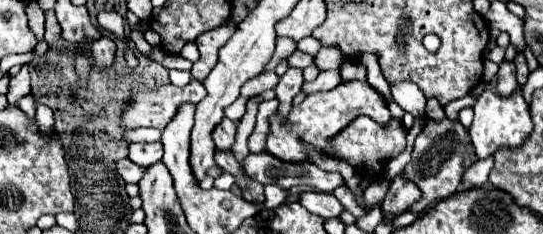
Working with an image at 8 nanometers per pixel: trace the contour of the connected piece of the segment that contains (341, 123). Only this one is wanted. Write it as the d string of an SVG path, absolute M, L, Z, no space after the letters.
M350 80L350 82L338 84L334 90L308 94L302 104L292 106L288 124L282 124L278 114L270 118L270 134L266 142L266 152L286 162L300 162L300 160L306 160L306 148L302 146L302 140L304 140L316 146L318 150L334 156L334 152L328 148L328 140L334 138L342 128L346 128L360 114L368 114L380 124L386 124L390 120L390 112L388 112L384 96L378 90L374 90L368 82Z

